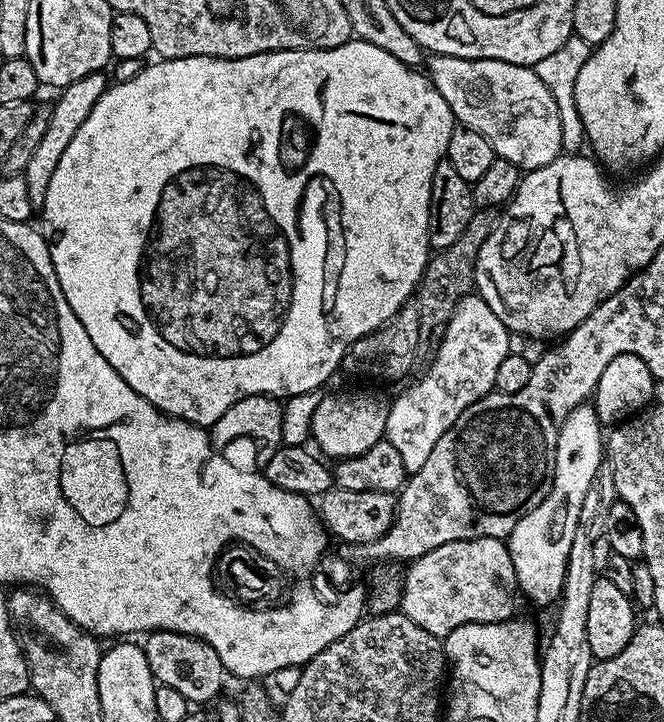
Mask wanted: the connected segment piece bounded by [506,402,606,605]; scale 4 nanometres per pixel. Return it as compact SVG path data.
M591 403L579 404L558 434L556 447L556 465L550 494L514 530L506 537L510 558L514 562L514 574L521 593L524 592L536 604L555 605L564 590L566 566L570 558L570 545L574 543L574 530L578 526L578 513L582 510L582 501L586 499L586 490L594 482L602 461L606 456L606 436L595 407Z

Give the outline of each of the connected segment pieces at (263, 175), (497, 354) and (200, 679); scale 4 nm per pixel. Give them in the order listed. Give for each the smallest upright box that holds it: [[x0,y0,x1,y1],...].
[[42,38,458,430],[384,294,510,474],[142,632,226,706]]

